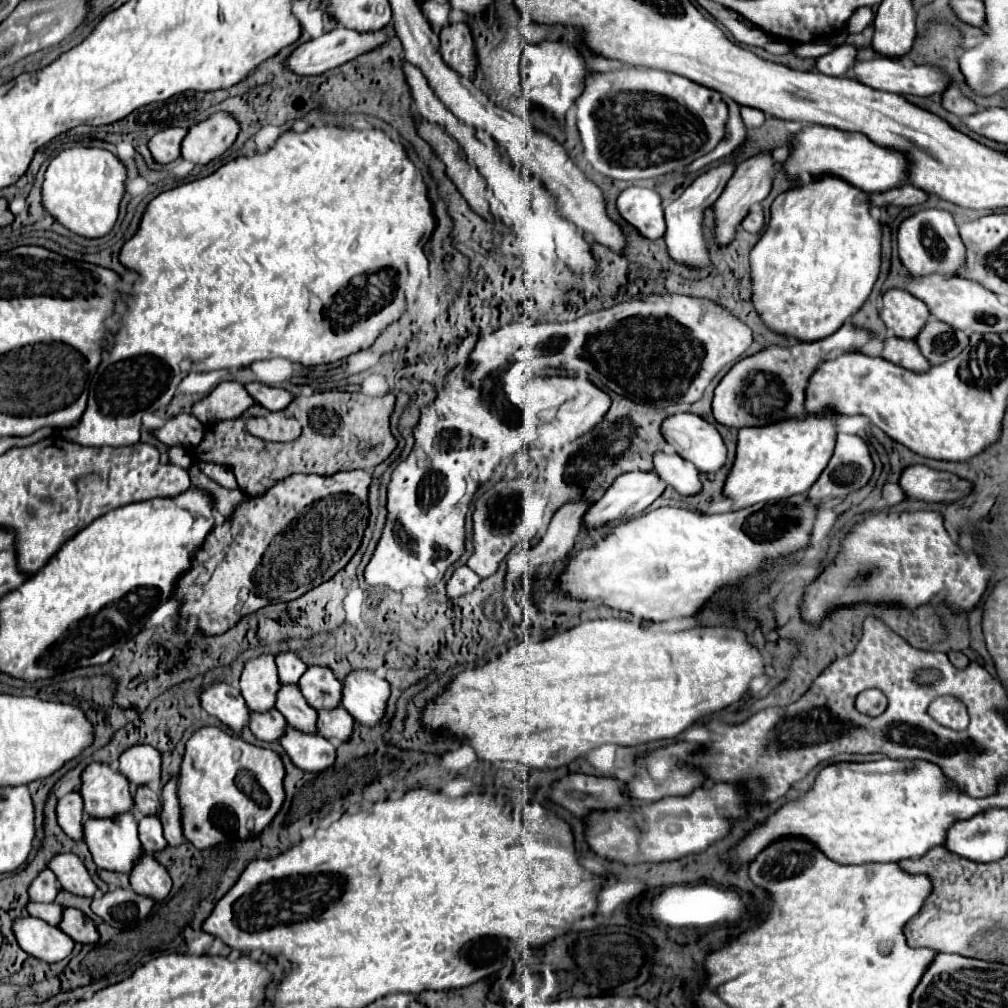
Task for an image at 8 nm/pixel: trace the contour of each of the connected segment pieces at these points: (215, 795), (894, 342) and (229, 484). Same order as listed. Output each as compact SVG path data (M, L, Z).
M216 726L196 730L186 742L178 776L182 834L196 848L262 832L284 802L284 766L274 750L244 742Z
M896 336L884 340L884 348L880 352L880 358L888 360L896 366L914 370L914 372L924 372L930 368L928 360L924 360L924 356L920 356L920 350L916 348L914 340L900 340Z
M200 464L200 470L214 482L218 482L220 486L228 488L228 490L236 490L238 484L236 484L236 478L232 476L232 472L228 472L228 468L224 466L214 466L214 464Z

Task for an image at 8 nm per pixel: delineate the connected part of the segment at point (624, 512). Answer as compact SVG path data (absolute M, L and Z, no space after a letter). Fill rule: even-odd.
M656 472L622 474L606 490L606 494L588 508L584 524L596 528L608 520L632 518L648 508L664 492L664 488L666 484Z

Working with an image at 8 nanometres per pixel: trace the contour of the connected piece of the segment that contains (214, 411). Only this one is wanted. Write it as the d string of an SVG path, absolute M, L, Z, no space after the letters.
M220 382L206 398L192 406L192 416L202 424L212 424L228 418L238 418L252 404L254 400L248 396L248 392L244 392L242 384Z

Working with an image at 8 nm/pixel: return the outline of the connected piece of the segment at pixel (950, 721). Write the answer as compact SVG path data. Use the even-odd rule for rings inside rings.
M942 696L934 700L928 714L939 724L953 730L965 730L969 724L966 706L953 696Z

